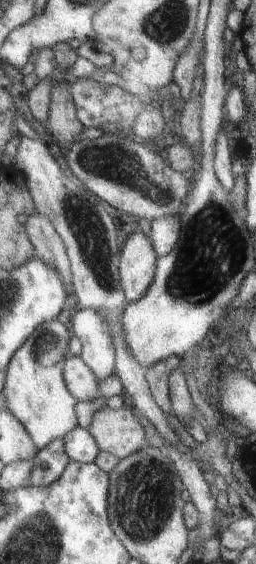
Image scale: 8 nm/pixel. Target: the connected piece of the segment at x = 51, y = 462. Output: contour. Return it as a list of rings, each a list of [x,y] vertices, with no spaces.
[[[58,438],[46,448],[38,450],[36,458],[36,464],[30,475],[30,485],[44,487],[58,480],[70,462],[64,446],[64,438]]]

